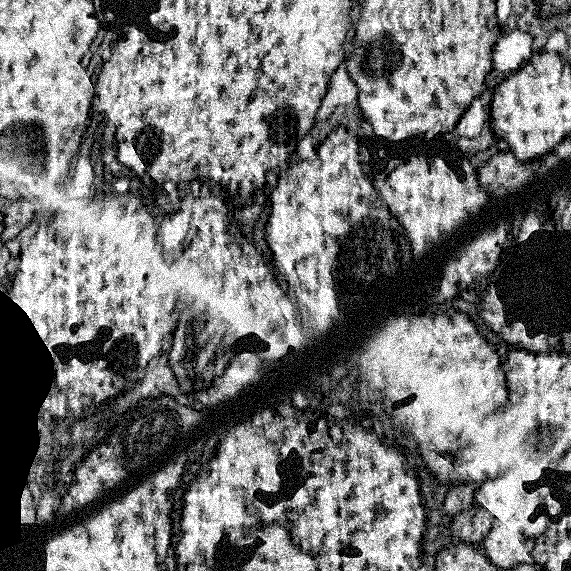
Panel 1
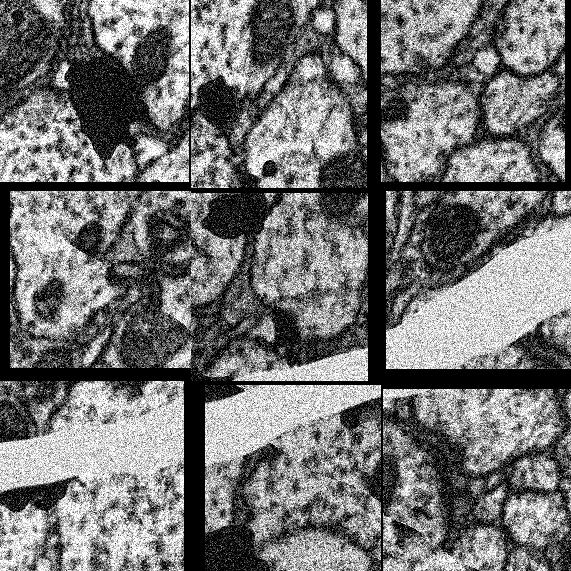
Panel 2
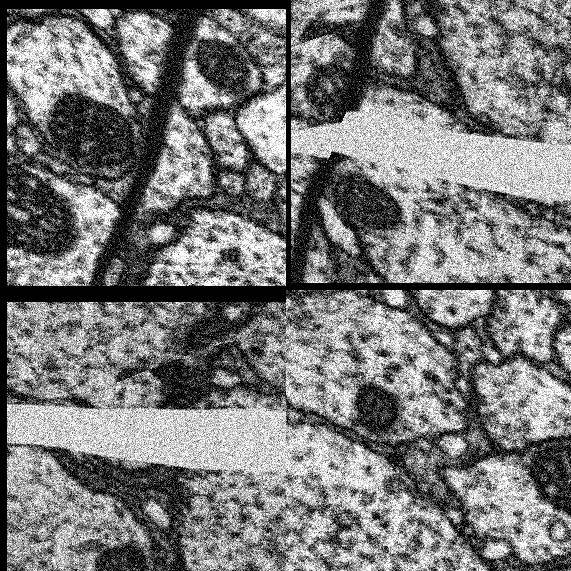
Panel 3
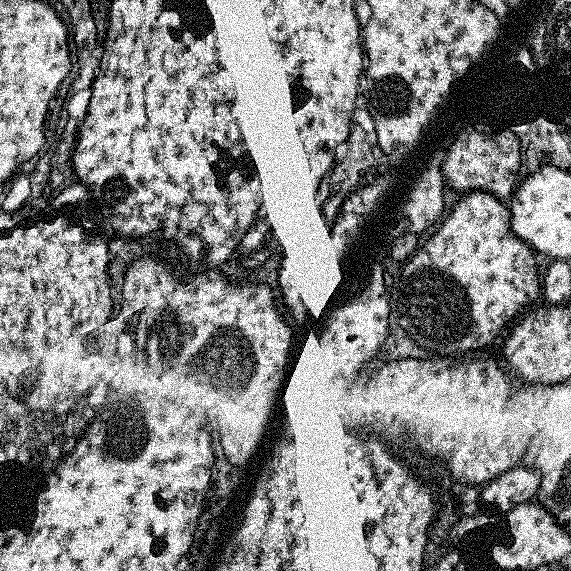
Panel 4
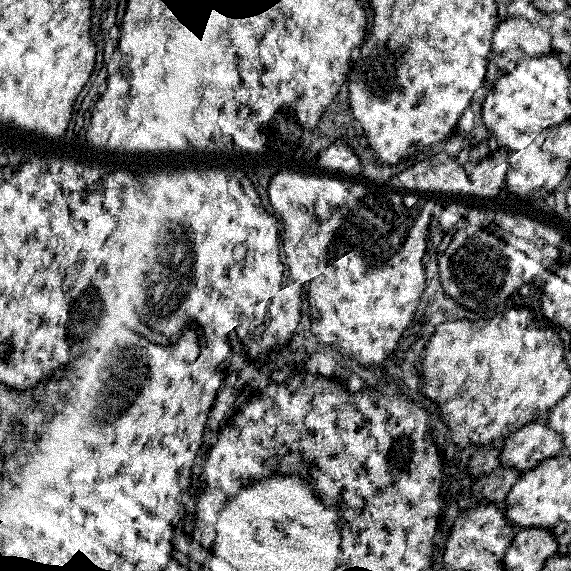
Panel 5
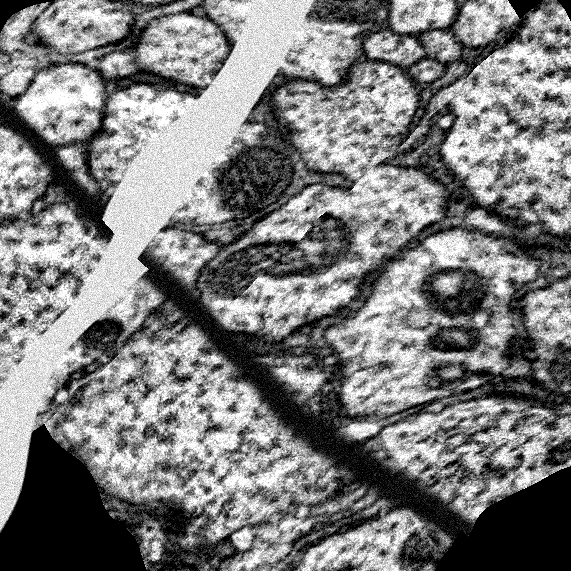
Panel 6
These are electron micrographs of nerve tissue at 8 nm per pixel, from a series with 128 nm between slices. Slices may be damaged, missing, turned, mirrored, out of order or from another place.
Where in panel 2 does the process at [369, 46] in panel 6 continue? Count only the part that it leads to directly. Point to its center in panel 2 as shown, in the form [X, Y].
[536, 471]

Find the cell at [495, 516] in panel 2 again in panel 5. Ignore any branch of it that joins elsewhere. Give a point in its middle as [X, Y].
[497, 487]

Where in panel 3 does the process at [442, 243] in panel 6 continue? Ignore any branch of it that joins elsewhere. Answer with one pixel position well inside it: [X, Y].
[343, 43]

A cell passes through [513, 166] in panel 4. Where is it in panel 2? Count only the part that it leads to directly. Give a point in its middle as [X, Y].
[513, 102]

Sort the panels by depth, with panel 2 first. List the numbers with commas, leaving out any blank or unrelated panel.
2, 5, 1, 3, 4, 6

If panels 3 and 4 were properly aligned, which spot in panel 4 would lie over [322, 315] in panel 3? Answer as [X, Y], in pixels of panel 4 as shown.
[470, 20]

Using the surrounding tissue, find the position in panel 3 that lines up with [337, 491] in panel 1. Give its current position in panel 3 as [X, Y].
[192, 276]

